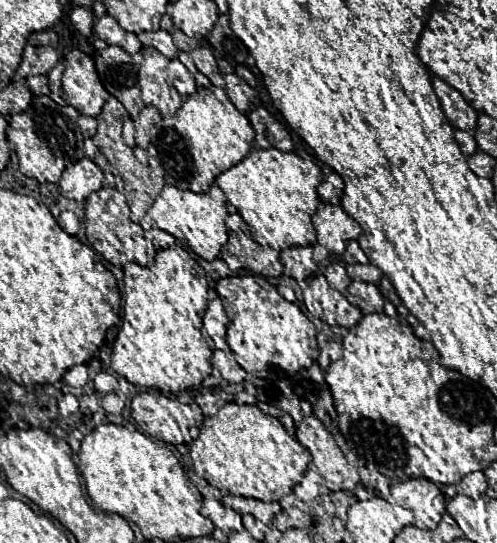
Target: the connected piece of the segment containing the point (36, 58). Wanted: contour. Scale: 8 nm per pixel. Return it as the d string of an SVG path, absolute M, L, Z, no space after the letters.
M27 45L23 61L17 69L19 77L31 77L31 75L45 75L59 63L59 55L53 47L41 47L41 45Z

